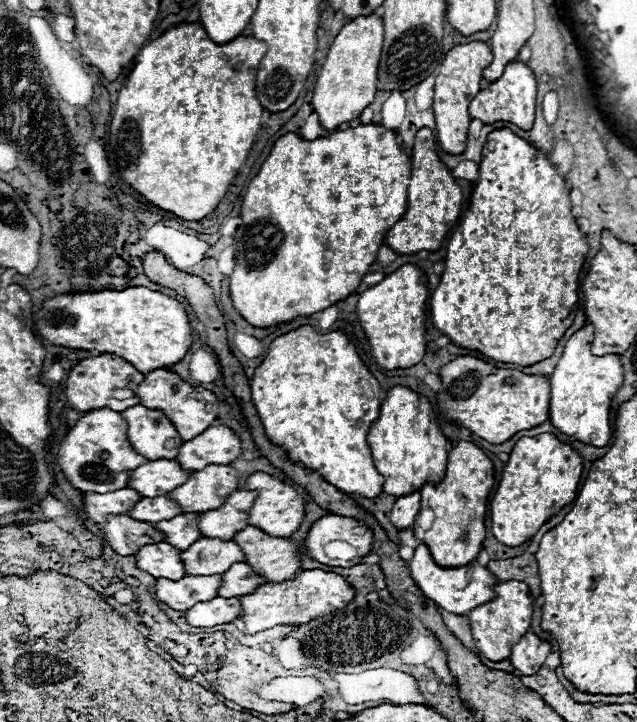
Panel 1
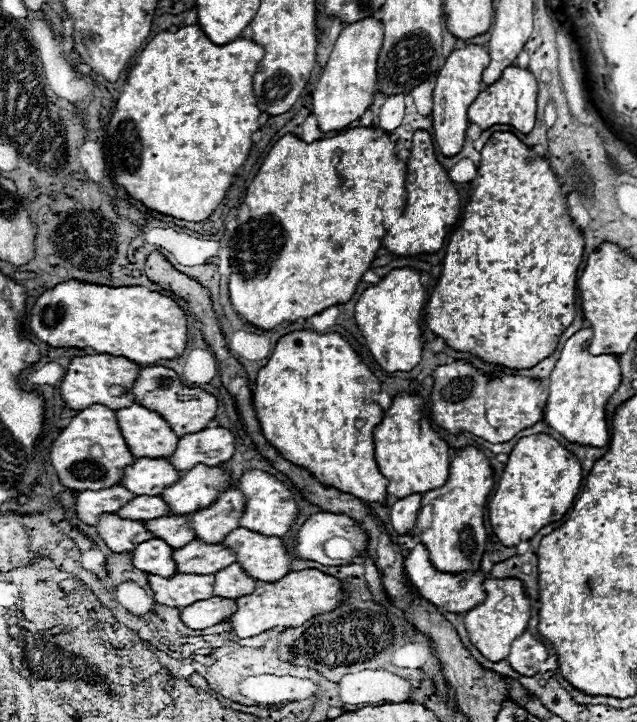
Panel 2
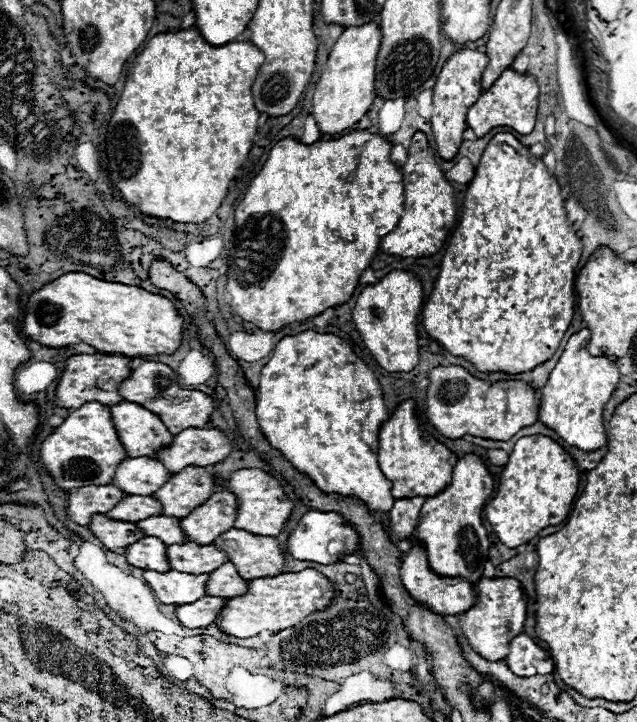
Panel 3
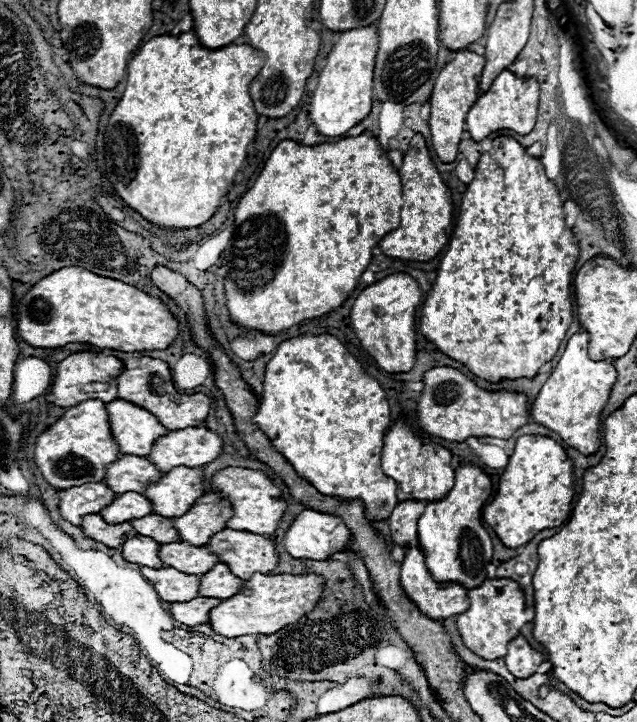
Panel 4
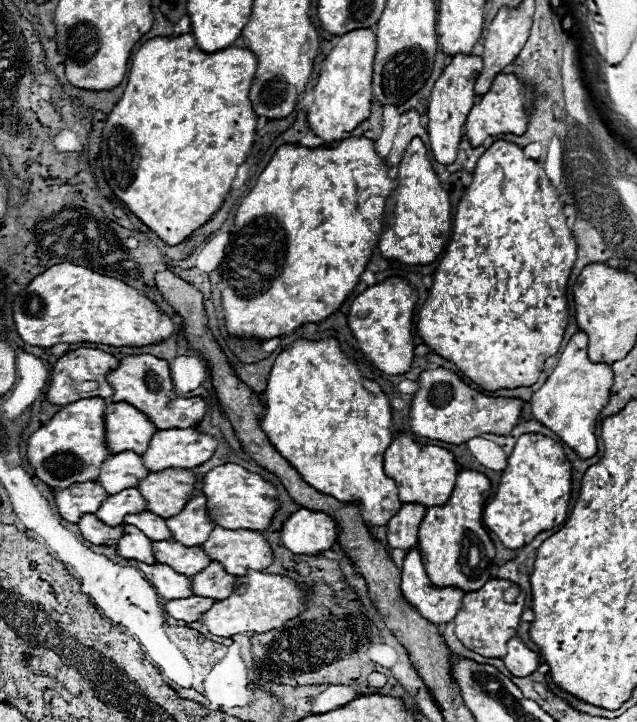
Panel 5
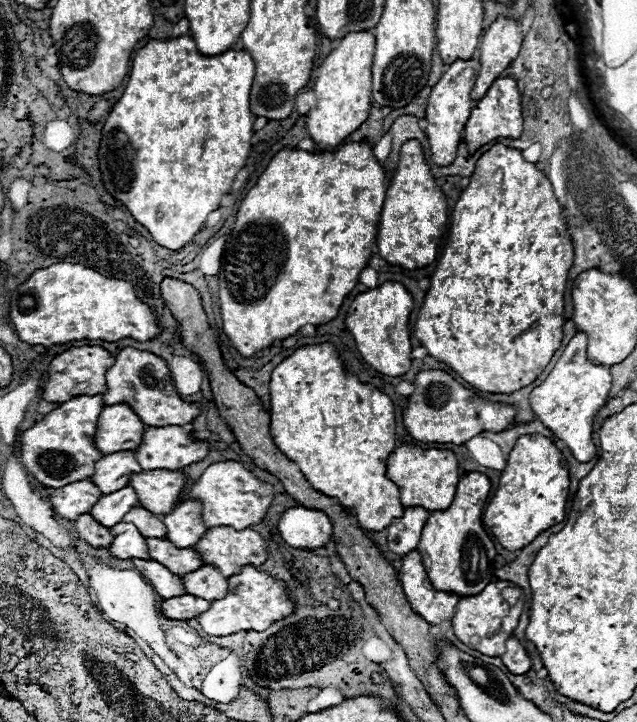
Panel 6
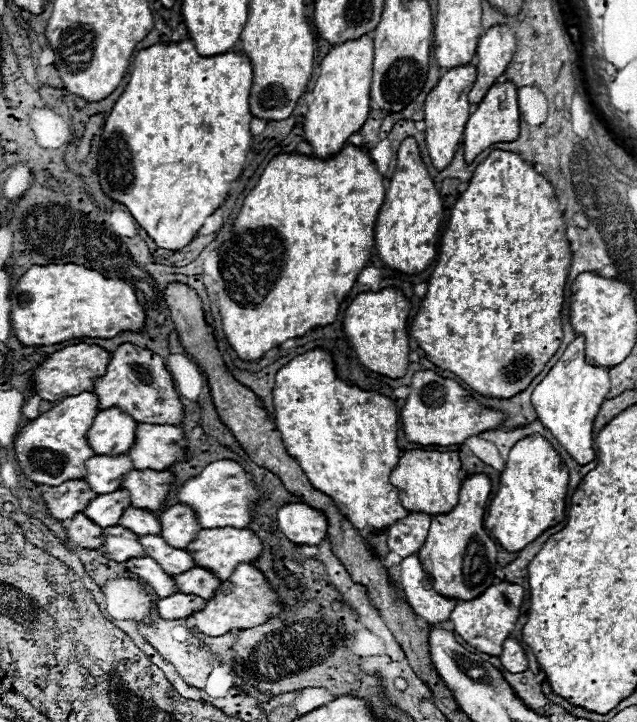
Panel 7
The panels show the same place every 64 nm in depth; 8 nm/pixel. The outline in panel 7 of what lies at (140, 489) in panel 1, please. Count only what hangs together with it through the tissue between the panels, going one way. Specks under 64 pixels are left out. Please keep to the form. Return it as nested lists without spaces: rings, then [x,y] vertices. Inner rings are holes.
[[[128,454],[122,456],[92,456],[86,460],[84,480],[96,494],[108,494],[120,488],[126,472],[130,472],[132,460]]]

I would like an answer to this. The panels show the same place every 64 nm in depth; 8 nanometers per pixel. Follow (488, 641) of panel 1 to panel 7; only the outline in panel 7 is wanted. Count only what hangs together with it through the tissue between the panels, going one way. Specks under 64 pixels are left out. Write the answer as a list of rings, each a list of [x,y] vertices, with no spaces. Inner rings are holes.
[[[496,584],[484,592],[484,596],[478,596],[476,600],[458,600],[456,608],[450,614],[450,622],[454,624],[454,632],[460,634],[472,648],[490,654],[500,656],[502,644],[512,632],[518,616],[520,616],[520,604],[522,604],[524,588],[518,584]]]

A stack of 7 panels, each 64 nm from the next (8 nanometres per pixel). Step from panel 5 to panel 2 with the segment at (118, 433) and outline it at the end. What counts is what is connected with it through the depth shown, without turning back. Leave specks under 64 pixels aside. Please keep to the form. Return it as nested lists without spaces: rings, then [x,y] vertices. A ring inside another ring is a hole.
[[[136,402],[114,414],[122,438],[136,458],[166,458],[176,450],[178,436],[160,414]]]

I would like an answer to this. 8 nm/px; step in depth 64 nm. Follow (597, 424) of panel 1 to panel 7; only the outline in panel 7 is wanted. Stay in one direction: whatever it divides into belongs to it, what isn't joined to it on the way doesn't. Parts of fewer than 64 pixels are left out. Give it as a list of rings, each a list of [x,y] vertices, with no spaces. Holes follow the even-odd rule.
[[[574,338],[556,366],[548,372],[548,376],[536,386],[532,394],[532,404],[536,408],[538,420],[552,432],[552,436],[564,446],[564,450],[578,462],[588,464],[594,460],[594,440],[592,440],[592,424],[600,410],[600,404],[606,400],[610,388],[608,370],[602,366],[590,366],[584,360],[584,338]]]

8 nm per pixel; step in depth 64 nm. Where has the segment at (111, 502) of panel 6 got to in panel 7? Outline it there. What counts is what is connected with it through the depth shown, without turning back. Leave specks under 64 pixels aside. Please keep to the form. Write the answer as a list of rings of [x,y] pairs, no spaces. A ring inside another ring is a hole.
[[[116,490],[116,492],[110,492],[110,494],[98,494],[82,510],[82,514],[86,514],[100,528],[106,528],[106,526],[116,526],[120,516],[124,514],[124,510],[128,506],[130,506],[128,492],[126,490]]]

